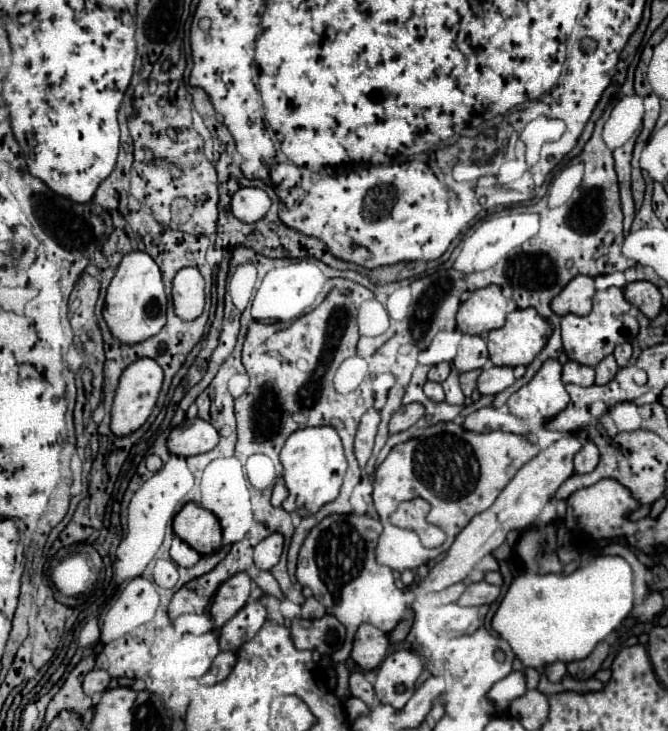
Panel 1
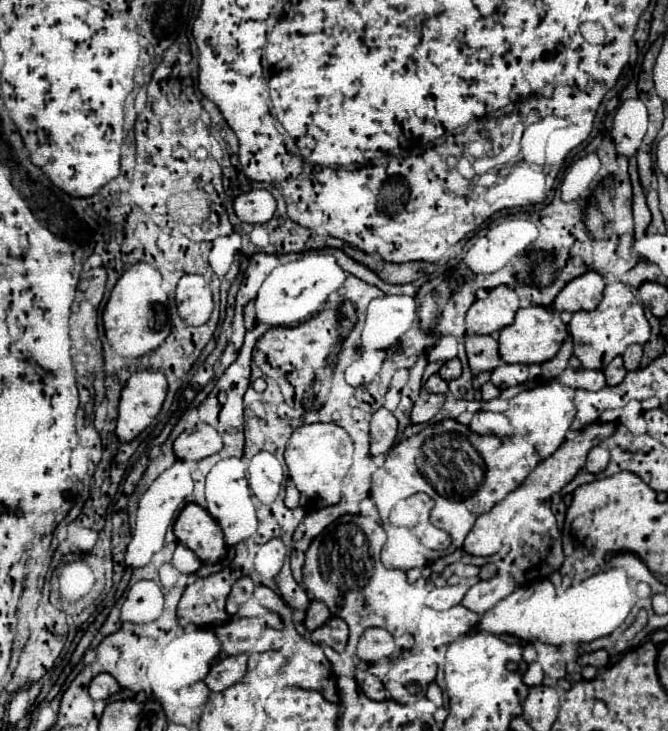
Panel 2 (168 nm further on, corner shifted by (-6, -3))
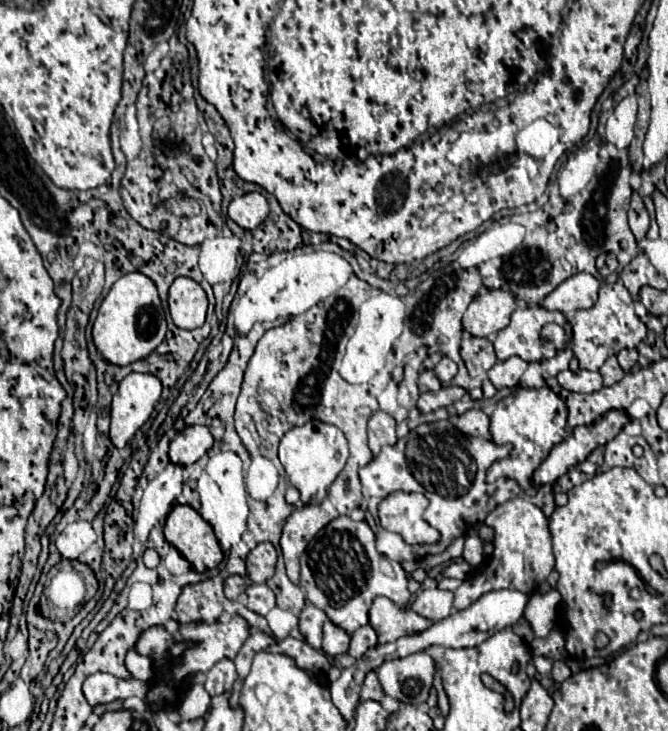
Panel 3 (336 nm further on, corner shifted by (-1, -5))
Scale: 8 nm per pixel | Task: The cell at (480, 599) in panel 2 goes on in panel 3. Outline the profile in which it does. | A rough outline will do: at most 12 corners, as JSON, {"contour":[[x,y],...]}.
{"contour":[[526,498],[496,506],[494,552],[454,590],[468,608],[490,590],[534,592],[554,570],[544,512]]}

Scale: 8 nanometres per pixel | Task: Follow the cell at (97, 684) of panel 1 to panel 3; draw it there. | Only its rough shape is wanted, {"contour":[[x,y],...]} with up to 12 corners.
{"contour":[[108,672],[84,680],[88,704],[144,698],[146,684]]}

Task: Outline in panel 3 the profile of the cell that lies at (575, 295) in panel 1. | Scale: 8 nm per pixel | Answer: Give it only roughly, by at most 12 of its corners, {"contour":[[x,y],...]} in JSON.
{"contour":[[586,272],[566,278],[544,300],[570,314],[592,308],[600,282]]}

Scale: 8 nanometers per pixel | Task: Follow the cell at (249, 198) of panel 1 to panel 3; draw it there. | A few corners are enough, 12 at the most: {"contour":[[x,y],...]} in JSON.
{"contour":[[260,192],[234,198],[228,216],[252,230],[268,216],[268,202]]}

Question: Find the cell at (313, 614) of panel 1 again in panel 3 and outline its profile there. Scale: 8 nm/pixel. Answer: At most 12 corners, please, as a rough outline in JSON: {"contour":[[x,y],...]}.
{"contour":[[308,602],[300,614],[300,632],[316,650],[322,644],[326,614]]}

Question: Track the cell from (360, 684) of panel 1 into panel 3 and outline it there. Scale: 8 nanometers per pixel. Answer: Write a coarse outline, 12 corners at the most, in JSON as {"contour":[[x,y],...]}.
{"contour":[[376,672],[362,684],[362,700],[380,700],[384,690]]}

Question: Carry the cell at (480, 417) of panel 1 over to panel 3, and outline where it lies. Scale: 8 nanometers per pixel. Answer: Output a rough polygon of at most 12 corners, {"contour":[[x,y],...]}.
{"contour":[[482,410],[458,416],[456,428],[468,436],[490,438],[490,418]]}

